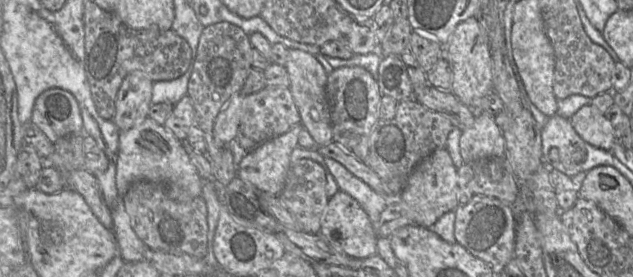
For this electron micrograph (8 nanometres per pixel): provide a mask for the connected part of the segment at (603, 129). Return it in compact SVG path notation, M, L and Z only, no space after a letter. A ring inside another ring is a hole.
M593 104L582 106L569 120L577 134L592 146L611 150L616 143L610 121Z

